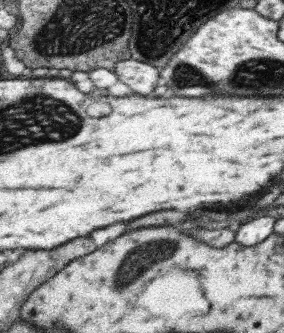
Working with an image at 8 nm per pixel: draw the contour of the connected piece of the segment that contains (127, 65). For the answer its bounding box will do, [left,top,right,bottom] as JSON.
[113,57,160,95]

